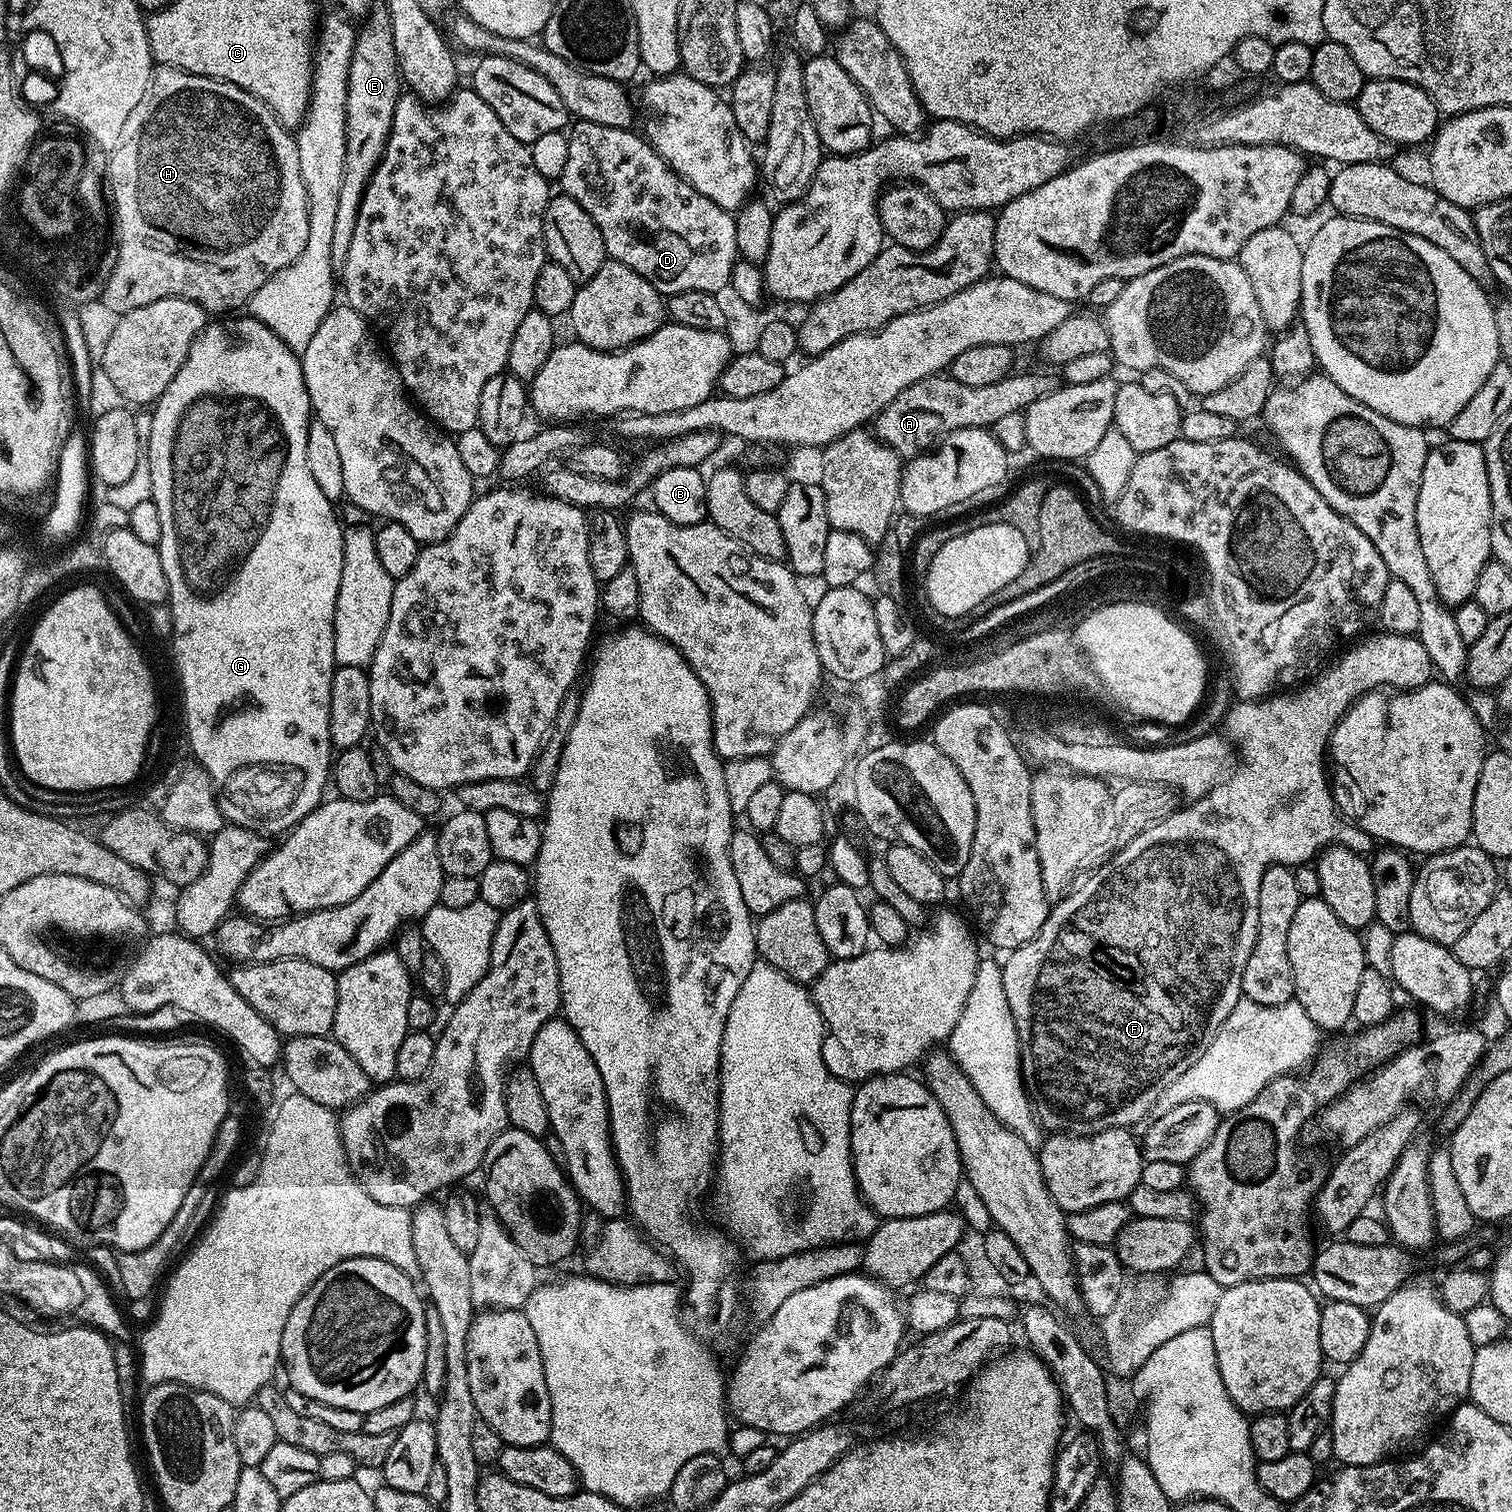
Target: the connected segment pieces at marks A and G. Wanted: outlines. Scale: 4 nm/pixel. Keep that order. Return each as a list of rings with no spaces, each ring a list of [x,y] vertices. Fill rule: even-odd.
[[[1024,372],[1018,376],[1001,375],[998,382],[990,386],[966,386],[963,382],[958,382],[950,374],[937,374],[927,376],[914,386],[906,386],[894,402],[890,402],[880,411],[874,421],[874,435],[886,446],[894,449],[901,458],[911,458],[922,456],[925,452],[936,447],[937,443],[949,436],[954,430],[963,428],[986,428],[991,429],[998,418],[1006,418],[1015,412],[1023,412],[1029,404],[1038,402],[1046,394],[1050,394],[1058,386],[1058,380],[1052,376],[1047,376],[1044,372]]]
[[[240,315],[228,319],[216,318],[204,325],[190,346],[186,362],[182,362],[182,370],[174,374],[174,382],[166,386],[151,409],[148,439],[151,499],[158,506],[158,514],[162,518],[162,538],[158,547],[168,583],[166,603],[173,614],[170,644],[172,656],[176,659],[176,672],[180,675],[180,688],[184,691],[184,728],[188,731],[188,744],[196,755],[195,763],[211,776],[220,813],[227,823],[261,834],[284,834],[321,804],[326,796],[324,787],[330,784],[334,759],[330,738],[330,690],[338,667],[334,658],[334,606],[338,602],[338,586],[342,582],[344,528],[338,519],[338,512],[336,516],[332,509],[335,508],[333,501],[322,494],[306,463],[306,434],[314,413],[310,394],[306,390],[301,357],[291,352],[286,342],[270,330],[270,326],[250,315]]]

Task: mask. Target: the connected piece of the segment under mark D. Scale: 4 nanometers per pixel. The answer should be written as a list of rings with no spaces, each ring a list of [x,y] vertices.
[[[576,120],[575,123],[571,125],[570,131],[568,132],[570,154],[566,157],[566,170],[562,170],[558,181],[559,187],[564,187],[561,188],[563,195],[574,198],[574,202],[578,202],[578,206],[582,206],[582,210],[586,210],[586,214],[590,214],[590,218],[594,218],[594,226],[598,226],[598,230],[602,234],[605,253],[607,253],[611,259],[622,262],[626,266],[630,266],[630,270],[642,274],[642,278],[646,278],[646,282],[650,282],[650,286],[654,286],[654,290],[658,290],[661,296],[667,298],[679,292],[685,292],[686,290],[702,290],[703,292],[720,294],[723,288],[725,291],[725,289],[731,285],[732,271],[738,259],[736,239],[734,238],[734,226],[736,225],[735,215],[728,212],[722,206],[718,206],[718,202],[710,202],[710,198],[706,198],[706,194],[698,194],[698,190],[694,190],[694,186],[690,186],[690,182],[686,182],[680,177],[678,173],[648,145],[643,135],[636,133],[635,136],[634,133],[635,131],[626,128],[598,126],[598,122]]]

